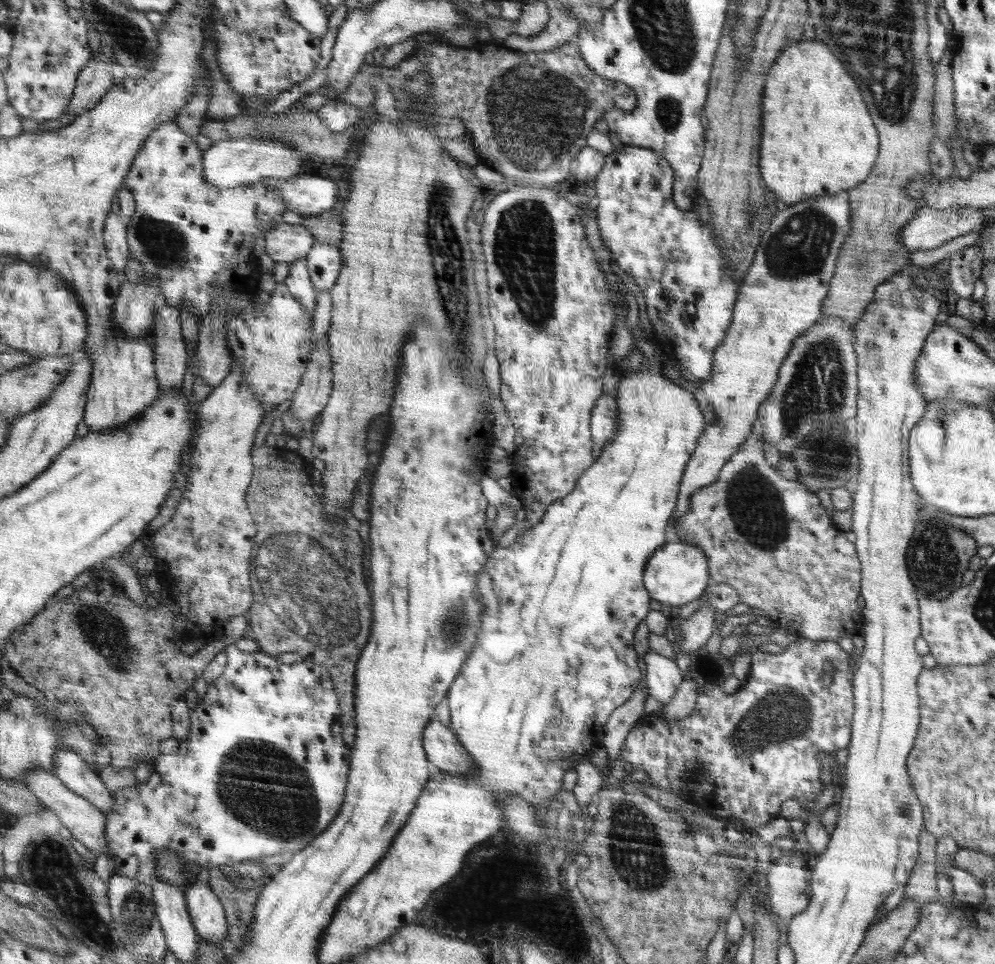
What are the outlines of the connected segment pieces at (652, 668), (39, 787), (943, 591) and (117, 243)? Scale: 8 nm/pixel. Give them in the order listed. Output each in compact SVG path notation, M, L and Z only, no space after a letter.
M653 650L648 651L648 654L644 656L644 662L646 663L648 695L665 706L684 680L683 674L675 661L660 656Z
M46 769L29 770L29 773L25 774L25 780L38 799L57 812L76 839L98 854L110 854L106 844L106 813L96 803L70 790L57 774Z
M920 520L914 529L912 541L904 553L906 568L918 596L944 599L963 585L962 574L969 569L971 558L976 555L977 542L963 530L938 520Z
M110 214L106 221L105 240L109 258L119 273L124 276L125 264L129 259L130 251L126 238L127 222L118 214Z

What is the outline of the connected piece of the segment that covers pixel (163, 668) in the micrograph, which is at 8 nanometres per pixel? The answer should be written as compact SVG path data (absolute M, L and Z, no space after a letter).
M92 582L88 588L84 587L84 590L78 590L70 600L64 600L56 606L48 606L48 610L41 612L37 618L30 624L27 624L25 628L15 632L5 647L5 658L12 663L12 667L17 670L22 679L27 683L32 684L36 689L39 689L44 694L54 694L54 699L62 702L62 698L66 698L64 702L71 702L75 700L78 702L77 706L82 708L82 711L86 710L88 715L88 723L94 727L98 732L99 740L102 744L106 745L110 751L112 768L118 771L120 768L129 768L135 771L134 764L136 764L136 755L142 753L145 758L145 762L148 766L147 772L156 768L156 758L160 757L160 742L170 738L172 734L173 720L170 720L170 710L173 710L173 705L176 702L185 699L186 690L194 684L196 678L203 677L202 670L206 669L206 666L210 664L210 661L216 657L219 652L225 652L227 648L222 640L208 640L207 650L208 656L202 656L202 658L186 658L182 652L180 652L180 646L176 644L176 634L172 630L172 612L166 608L166 605L159 604L158 607L142 607L128 599L124 595L124 591L120 588L120 583L114 588L114 596L110 596L110 584L103 582Z

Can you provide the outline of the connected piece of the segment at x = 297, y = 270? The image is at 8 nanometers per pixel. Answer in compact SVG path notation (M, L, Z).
M305 257L289 263L289 273L285 278L285 284L290 294L292 294L296 302L302 307L302 310L309 314L312 324L313 313L317 306L316 294L318 292L313 290L307 265L308 259Z

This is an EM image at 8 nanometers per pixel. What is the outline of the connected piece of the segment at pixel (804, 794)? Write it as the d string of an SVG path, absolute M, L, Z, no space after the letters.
M802 638L782 648L780 654L757 651L752 664L746 684L736 693L724 694L720 687L707 686L699 692L692 714L682 720L668 722L661 714L644 715L626 735L620 755L646 772L648 785L686 798L704 808L709 817L760 828L778 816L785 801L796 799L809 807L822 793L820 750L840 750L850 742L855 701L850 676L854 670L837 642Z

